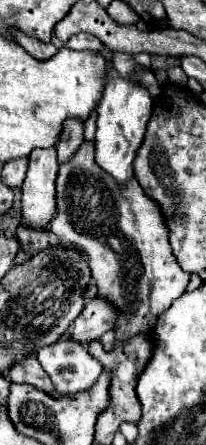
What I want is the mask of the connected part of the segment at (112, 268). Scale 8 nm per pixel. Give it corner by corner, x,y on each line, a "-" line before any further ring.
84,141
80,151
72,155
64,165
60,165
58,179
56,179
56,215
50,221
48,229
56,235
58,241
74,241
80,245
90,259
90,269
94,275
94,281
98,285
98,297
104,297
112,301
118,311
118,333
116,343
126,341
128,337
136,333
148,333
154,329
154,323
160,313
164,313
188,287
190,275
184,273
172,255
170,241
168,241
168,227
164,225
164,213
160,213
160,207
156,201
152,201
142,189
140,183
130,177
124,185
114,181
112,175
104,173
94,161
94,143

